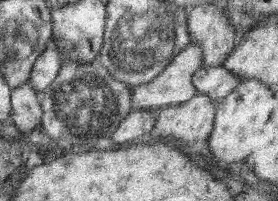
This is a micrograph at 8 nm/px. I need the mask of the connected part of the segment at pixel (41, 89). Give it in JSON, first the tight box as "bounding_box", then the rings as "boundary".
{"bounding_box":[29,38,63,96],"boundary":[[[52,38],[48,47],[35,63],[29,83],[34,85],[34,89],[42,96],[44,92],[54,84],[56,77],[63,67],[63,58],[58,51],[58,43]]]}

